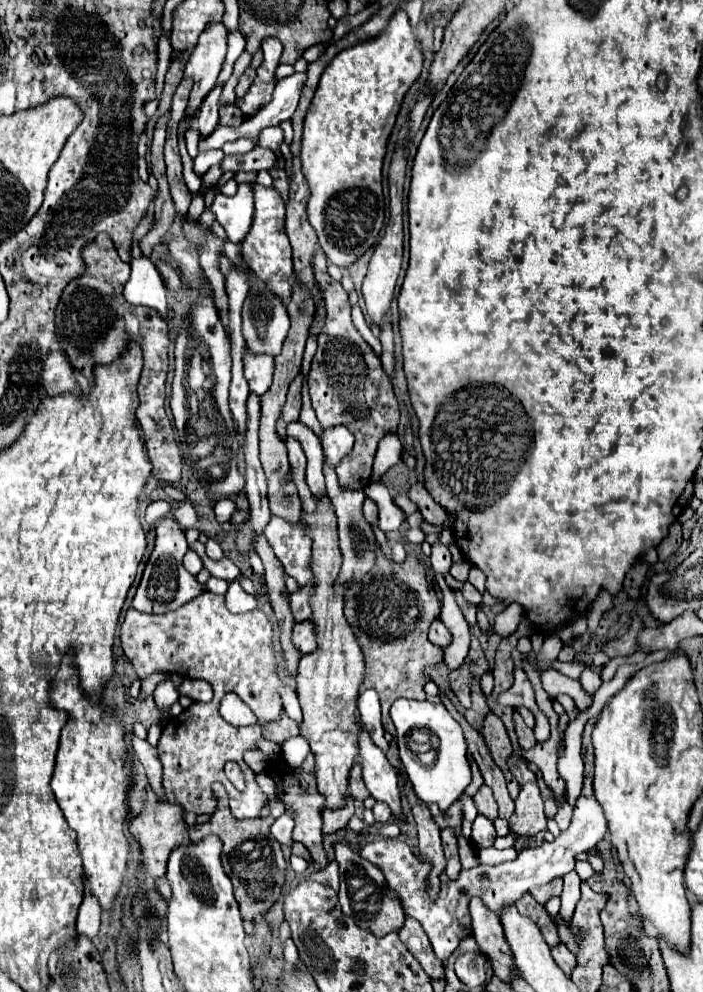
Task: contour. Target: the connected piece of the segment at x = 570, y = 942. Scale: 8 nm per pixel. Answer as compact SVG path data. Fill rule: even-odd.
M556 917L554 919L556 923L558 923L558 933L560 933L560 939L562 939L562 943L566 943L568 945L568 949L572 951L572 953L576 953L576 941L574 941L574 935L572 935L572 929L570 927L566 927L566 925L562 925L562 921L560 921L560 917Z

